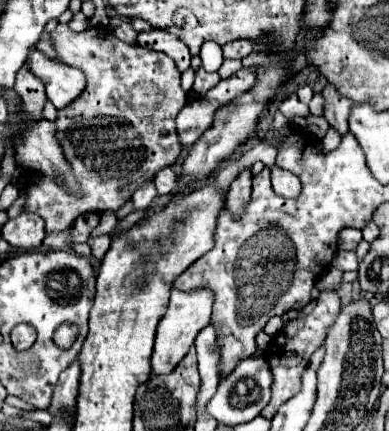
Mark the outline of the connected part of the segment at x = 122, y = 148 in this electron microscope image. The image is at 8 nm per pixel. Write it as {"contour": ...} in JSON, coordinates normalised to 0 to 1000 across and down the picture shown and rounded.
{"contour":[[[147,58],[131,86],[136,86],[136,104],[152,137],[183,155],[203,155],[224,179],[224,202],[208,216],[208,225],[188,234],[177,248],[157,253],[152,276],[141,281],[147,323],[157,341],[167,346],[188,406],[198,411],[208,443],[219,443],[219,452],[198,462],[167,434],[105,406],[105,425],[80,420],[64,439],[69,448],[64,490],[95,494],[100,503],[111,503],[121,541],[157,541],[157,536],[172,536],[193,517],[193,508],[213,494],[244,494],[244,490],[265,494],[275,485],[301,490],[368,429],[368,411],[378,420],[419,387],[434,387],[450,378],[450,369],[460,364],[470,346],[455,318],[450,271],[476,248],[481,216],[470,211],[460,193],[465,169],[455,165],[445,137],[424,123],[409,123],[378,109],[342,109],[332,100],[306,95],[290,77],[275,77],[275,72],[229,67],[213,77],[193,77],[177,67],[177,58]]]}

